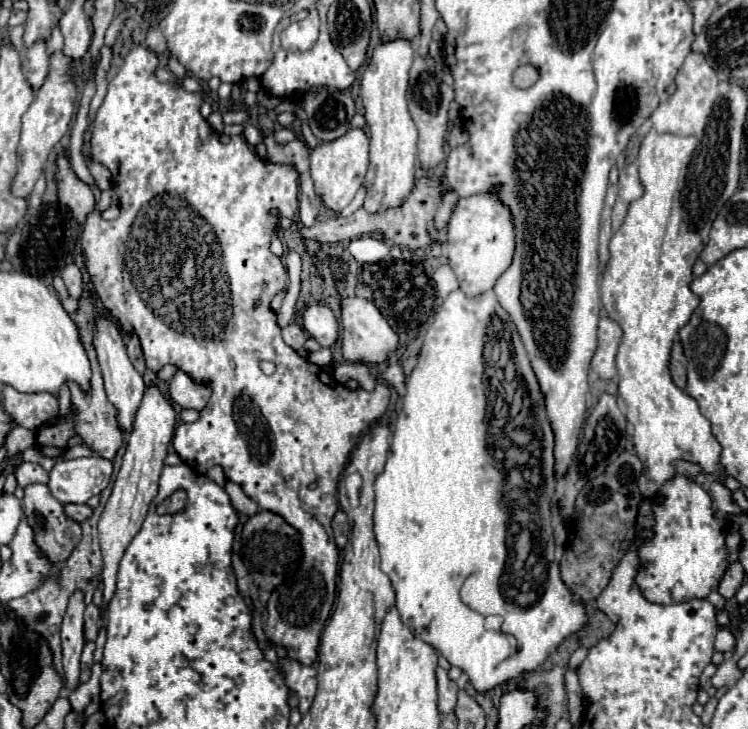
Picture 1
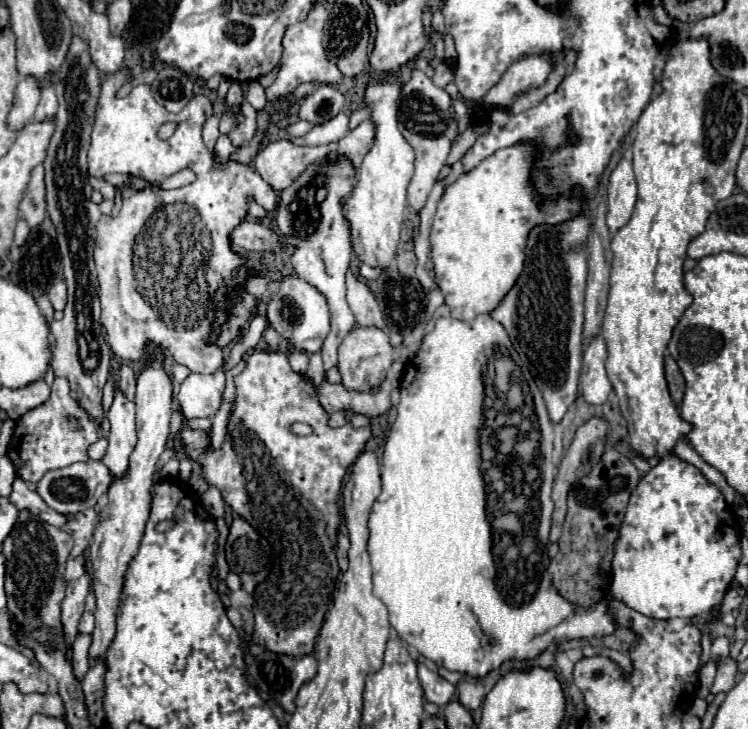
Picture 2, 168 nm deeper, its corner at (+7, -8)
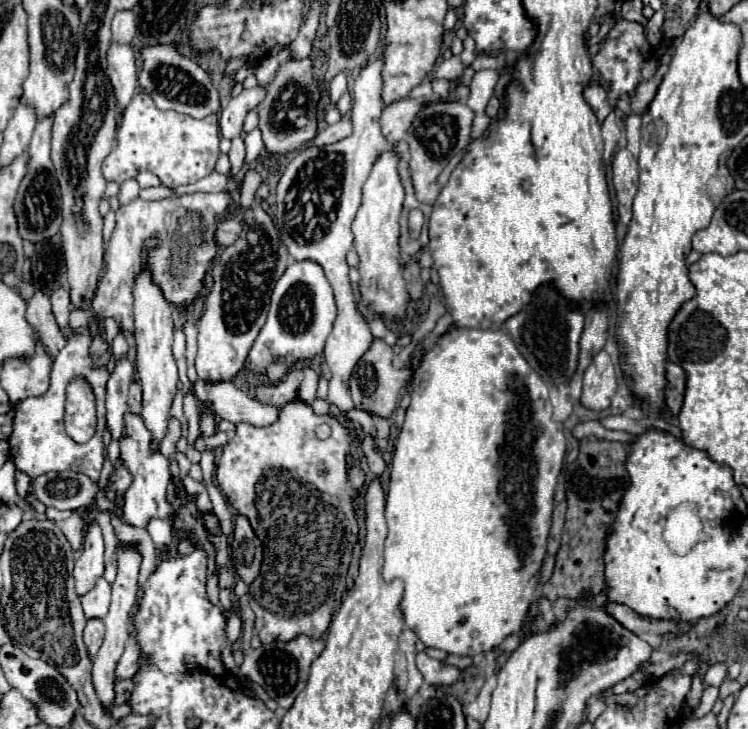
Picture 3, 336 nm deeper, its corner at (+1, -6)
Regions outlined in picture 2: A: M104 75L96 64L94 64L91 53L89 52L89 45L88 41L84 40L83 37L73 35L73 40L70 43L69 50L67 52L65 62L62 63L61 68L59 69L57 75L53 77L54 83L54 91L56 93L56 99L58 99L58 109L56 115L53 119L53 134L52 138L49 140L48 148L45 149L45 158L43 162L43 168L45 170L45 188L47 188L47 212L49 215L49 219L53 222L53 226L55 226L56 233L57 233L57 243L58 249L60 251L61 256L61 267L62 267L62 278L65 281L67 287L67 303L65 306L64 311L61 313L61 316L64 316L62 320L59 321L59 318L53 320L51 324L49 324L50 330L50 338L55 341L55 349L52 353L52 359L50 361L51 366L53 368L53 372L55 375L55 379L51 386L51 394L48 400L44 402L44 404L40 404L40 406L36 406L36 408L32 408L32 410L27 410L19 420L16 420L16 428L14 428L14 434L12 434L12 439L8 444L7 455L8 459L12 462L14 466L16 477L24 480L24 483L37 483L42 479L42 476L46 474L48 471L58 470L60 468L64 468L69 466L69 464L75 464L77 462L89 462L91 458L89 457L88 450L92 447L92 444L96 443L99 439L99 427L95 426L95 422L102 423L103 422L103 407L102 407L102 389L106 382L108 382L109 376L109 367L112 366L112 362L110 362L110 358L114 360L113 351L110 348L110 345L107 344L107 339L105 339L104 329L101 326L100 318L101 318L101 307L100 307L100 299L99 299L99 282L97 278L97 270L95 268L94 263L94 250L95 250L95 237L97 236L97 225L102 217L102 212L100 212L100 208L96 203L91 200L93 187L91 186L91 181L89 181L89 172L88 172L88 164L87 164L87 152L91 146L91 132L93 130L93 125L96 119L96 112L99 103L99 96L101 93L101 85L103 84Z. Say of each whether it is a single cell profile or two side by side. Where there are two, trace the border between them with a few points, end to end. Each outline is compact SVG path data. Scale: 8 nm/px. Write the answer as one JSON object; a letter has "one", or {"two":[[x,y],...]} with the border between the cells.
{"A":{"two":[[55,376],[63,376],[67,380],[71,396],[95,421]]}}

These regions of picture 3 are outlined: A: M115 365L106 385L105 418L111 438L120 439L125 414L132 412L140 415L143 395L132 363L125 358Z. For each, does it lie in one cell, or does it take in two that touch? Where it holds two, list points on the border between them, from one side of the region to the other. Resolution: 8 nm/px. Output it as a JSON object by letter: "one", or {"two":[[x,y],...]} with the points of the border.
{"A":{"two":[[135,379],[128,385],[126,403],[129,411]]}}

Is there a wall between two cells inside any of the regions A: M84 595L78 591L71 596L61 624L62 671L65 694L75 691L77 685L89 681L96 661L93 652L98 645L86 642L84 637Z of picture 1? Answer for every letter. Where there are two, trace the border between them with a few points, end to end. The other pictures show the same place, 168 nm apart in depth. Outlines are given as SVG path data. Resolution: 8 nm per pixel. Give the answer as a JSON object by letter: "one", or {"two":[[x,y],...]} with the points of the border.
{"A":{"two":[[86,642],[81,650],[79,659],[80,682]]}}

